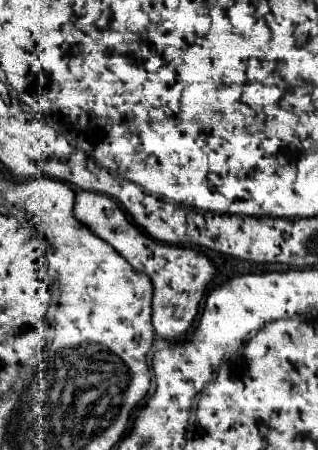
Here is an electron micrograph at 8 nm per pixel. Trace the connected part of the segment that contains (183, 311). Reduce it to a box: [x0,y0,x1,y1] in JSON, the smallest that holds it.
[75,191,219,339]

